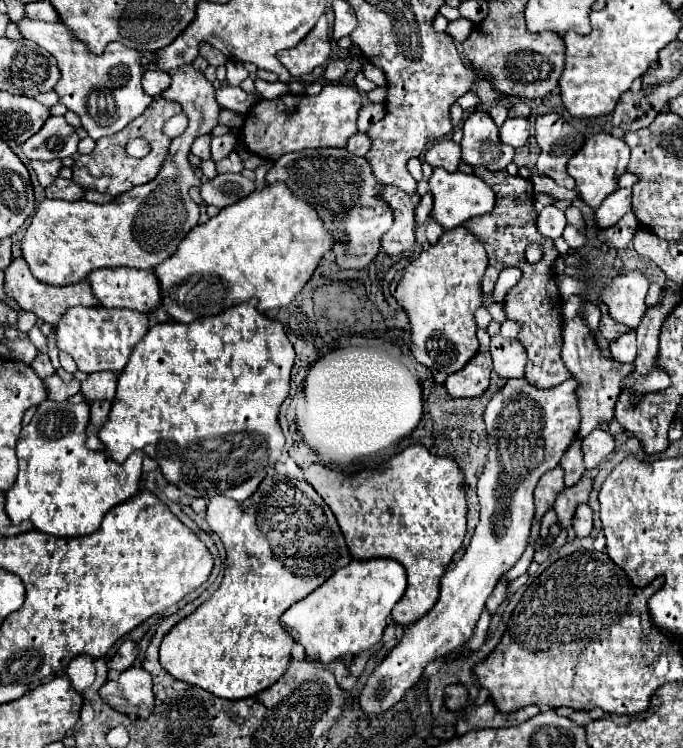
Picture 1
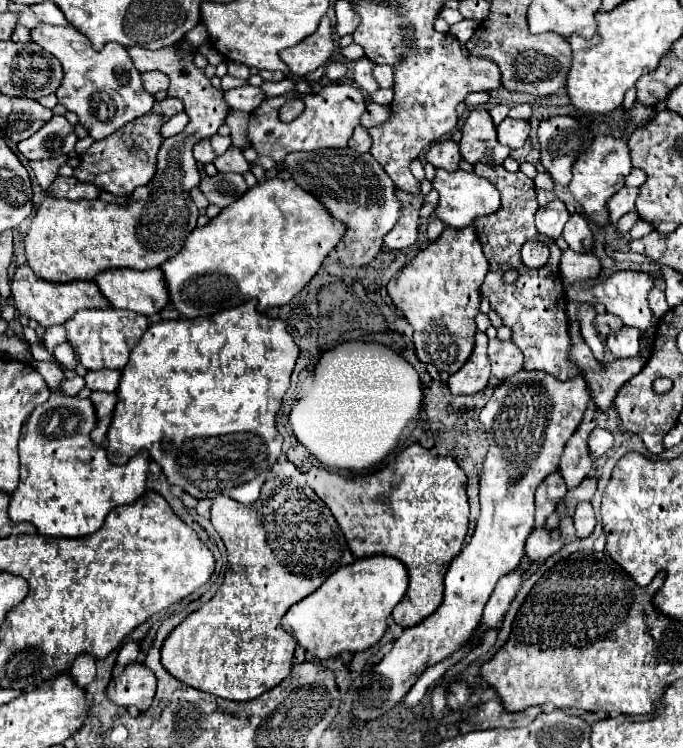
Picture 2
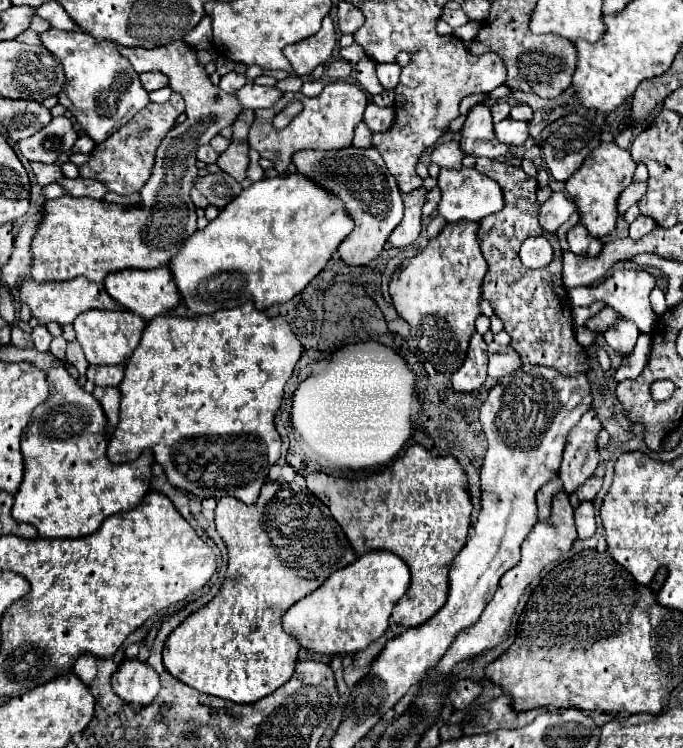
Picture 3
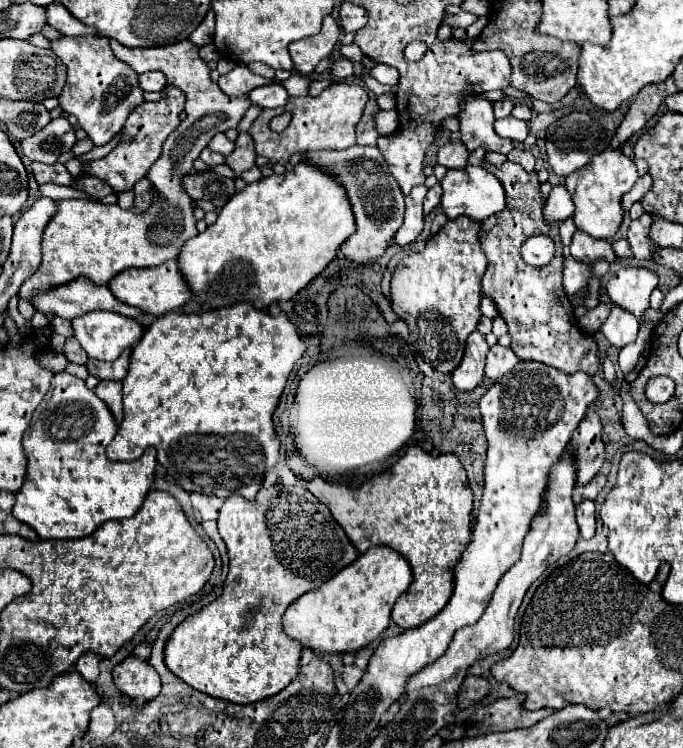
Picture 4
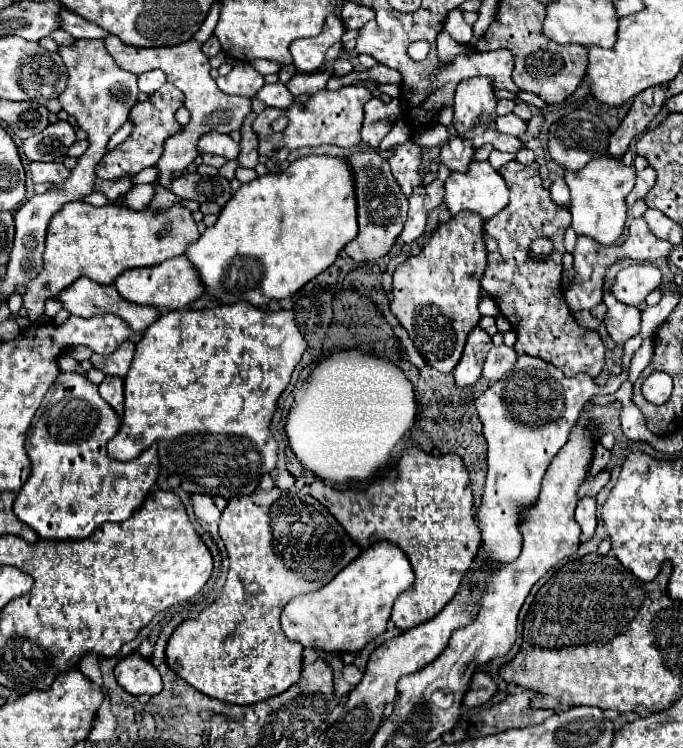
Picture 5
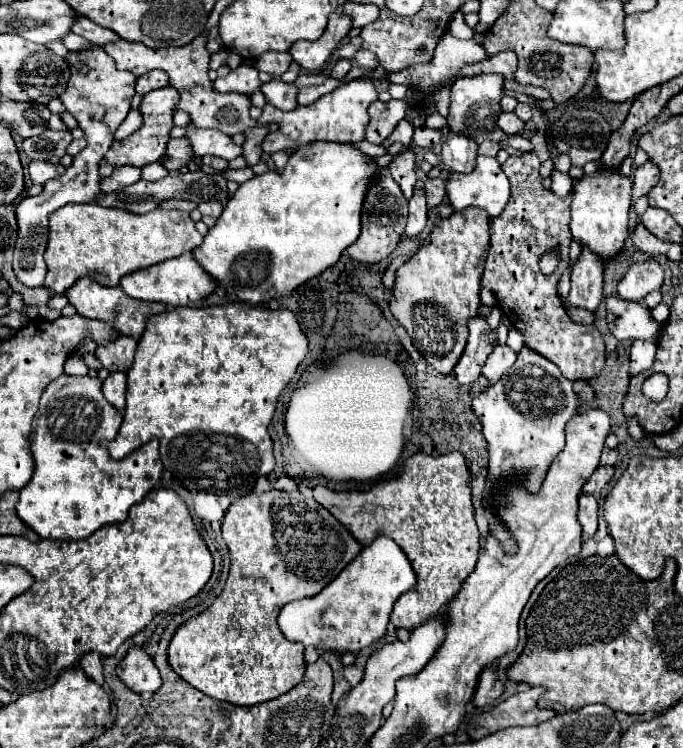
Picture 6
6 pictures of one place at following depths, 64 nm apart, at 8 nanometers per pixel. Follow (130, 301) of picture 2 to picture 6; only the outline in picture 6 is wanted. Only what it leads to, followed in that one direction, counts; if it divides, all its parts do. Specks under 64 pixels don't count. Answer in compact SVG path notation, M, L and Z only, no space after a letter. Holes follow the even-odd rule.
M184 252L172 260L166 260L164 264L156 264L152 268L136 271L132 276L124 276L124 280L120 280L120 288L134 300L162 302L168 304L170 308L178 308L178 306L192 306L198 300L206 298L216 288L216 284L194 260L192 252Z

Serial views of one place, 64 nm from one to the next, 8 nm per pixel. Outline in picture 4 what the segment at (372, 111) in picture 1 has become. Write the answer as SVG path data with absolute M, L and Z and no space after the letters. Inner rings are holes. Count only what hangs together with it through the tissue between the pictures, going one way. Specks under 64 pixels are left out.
M376 110L374 112L374 120L376 120L376 130L382 132L382 136L392 134L398 128L398 118L396 118L396 110Z

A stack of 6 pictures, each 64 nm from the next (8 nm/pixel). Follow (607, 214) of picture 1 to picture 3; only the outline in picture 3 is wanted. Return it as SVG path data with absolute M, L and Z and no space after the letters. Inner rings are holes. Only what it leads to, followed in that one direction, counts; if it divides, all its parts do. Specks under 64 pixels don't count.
M634 182L634 184L630 184L622 194L620 194L620 200L618 200L618 214L622 216L630 206L634 206L642 196L644 196L644 192L646 192L646 182Z

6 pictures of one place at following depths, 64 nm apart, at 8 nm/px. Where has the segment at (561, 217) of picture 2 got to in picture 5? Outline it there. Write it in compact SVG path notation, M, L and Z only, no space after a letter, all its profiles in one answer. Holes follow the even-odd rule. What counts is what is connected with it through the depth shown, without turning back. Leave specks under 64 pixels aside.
M562 178L552 182L550 194L552 194L552 202L556 202L556 206L560 206L564 210L570 208L570 192L568 192L568 186L566 186L566 182Z

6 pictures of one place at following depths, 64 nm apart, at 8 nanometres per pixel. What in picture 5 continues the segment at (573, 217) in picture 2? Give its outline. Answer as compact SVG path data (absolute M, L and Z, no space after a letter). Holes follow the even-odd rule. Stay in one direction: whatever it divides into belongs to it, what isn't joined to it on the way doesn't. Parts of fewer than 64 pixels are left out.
M578 236L574 246L574 272L576 282L566 292L566 300L570 310L592 310L602 302L602 286L606 268L616 260L606 260L606 248L596 244L596 240L588 240L586 236Z

